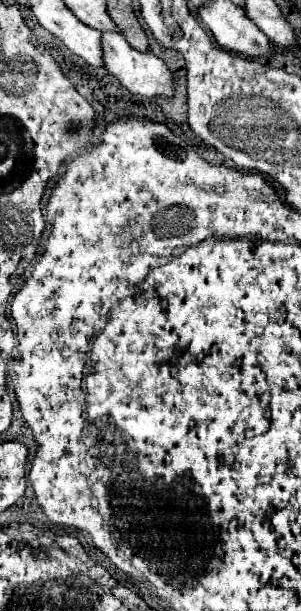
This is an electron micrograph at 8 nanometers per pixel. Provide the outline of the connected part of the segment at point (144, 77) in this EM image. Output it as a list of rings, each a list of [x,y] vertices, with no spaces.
[[[104,31],[102,33],[102,61],[108,73],[118,77],[118,81],[136,95],[144,97],[154,97],[154,95],[166,95],[172,97],[172,73],[164,65],[162,59],[158,59],[154,53],[142,53],[128,45],[128,41],[114,31]]]

